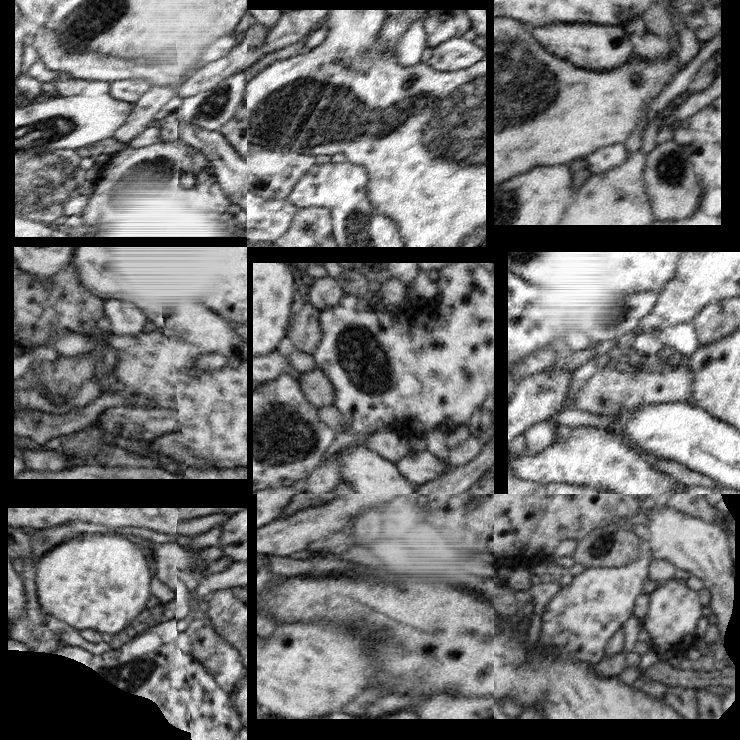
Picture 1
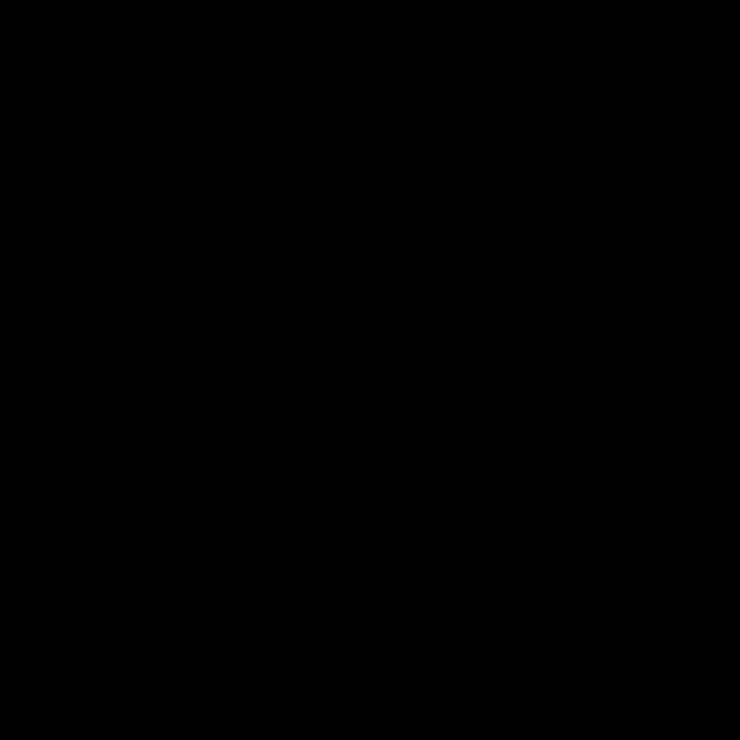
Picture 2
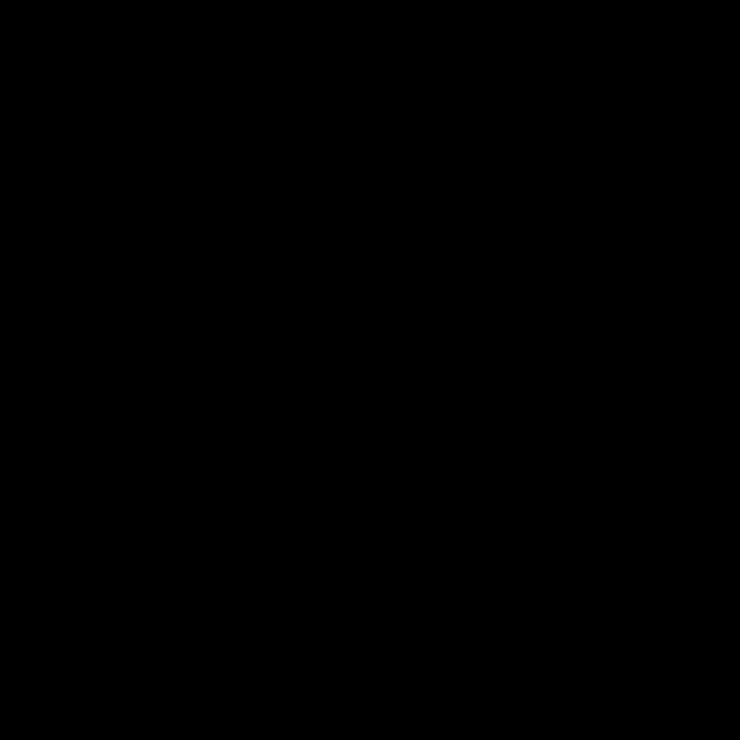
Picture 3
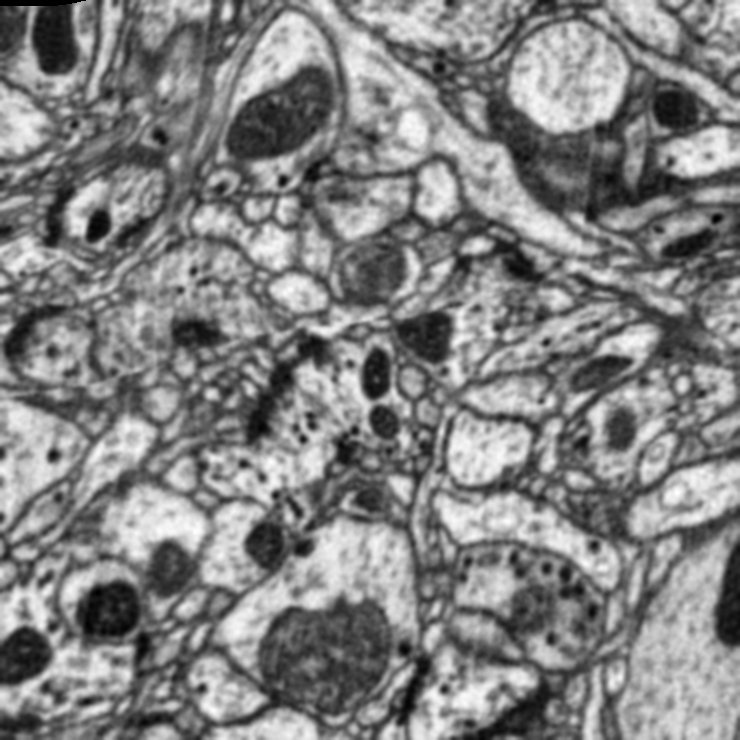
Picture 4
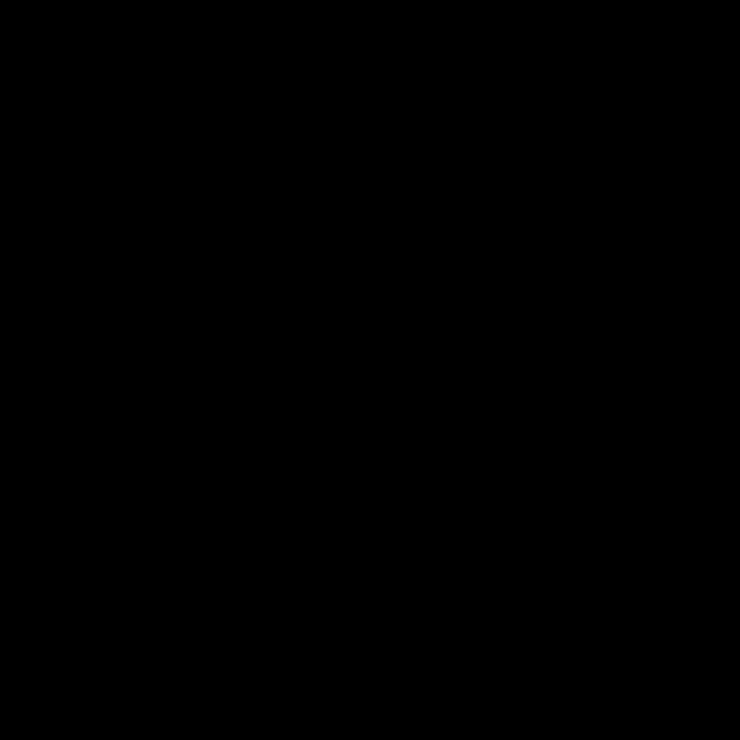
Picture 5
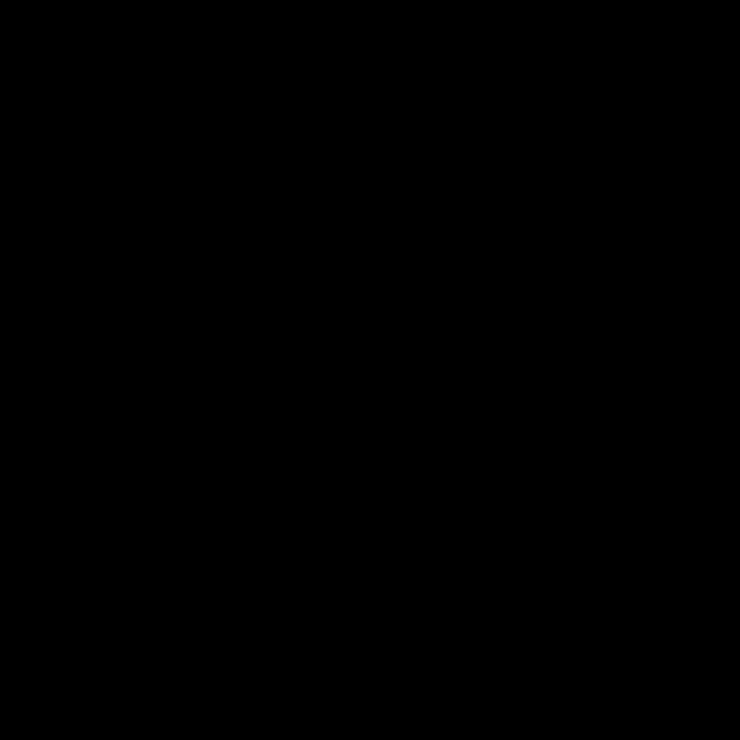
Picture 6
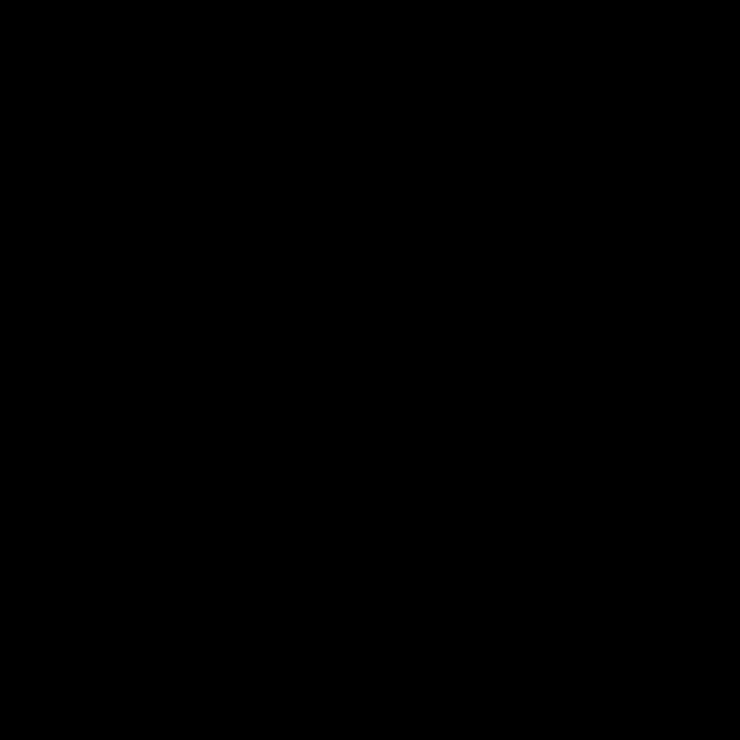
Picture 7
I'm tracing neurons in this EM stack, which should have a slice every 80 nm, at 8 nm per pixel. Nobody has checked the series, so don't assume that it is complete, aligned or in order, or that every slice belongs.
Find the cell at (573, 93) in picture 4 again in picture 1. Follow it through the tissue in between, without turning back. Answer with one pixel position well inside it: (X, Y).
(95, 584)

